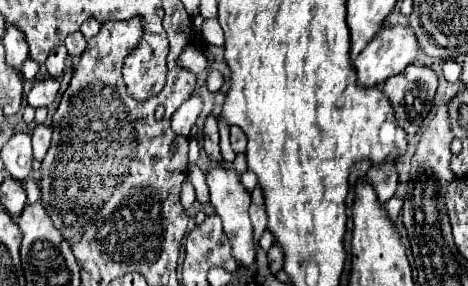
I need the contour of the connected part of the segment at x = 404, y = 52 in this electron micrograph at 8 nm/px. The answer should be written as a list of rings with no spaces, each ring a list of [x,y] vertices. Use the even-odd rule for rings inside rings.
[[[383,25],[381,31],[369,41],[369,45],[355,59],[355,67],[357,67],[357,75],[359,75],[359,85],[361,87],[373,87],[373,85],[381,85],[391,75],[399,75],[407,65],[413,65],[417,61],[419,49],[421,47],[419,47],[417,35],[413,33],[411,27]]]

